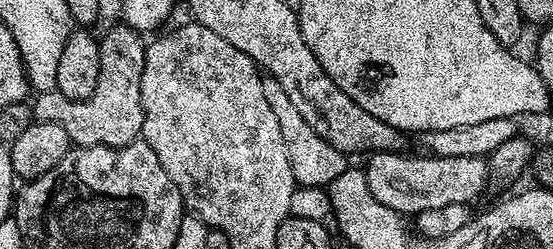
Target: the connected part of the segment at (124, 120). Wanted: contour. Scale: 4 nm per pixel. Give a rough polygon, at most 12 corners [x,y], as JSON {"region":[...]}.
{"region":[[116,23],[99,42],[87,100],[30,101],[80,148],[124,148],[143,131],[147,44]]}

